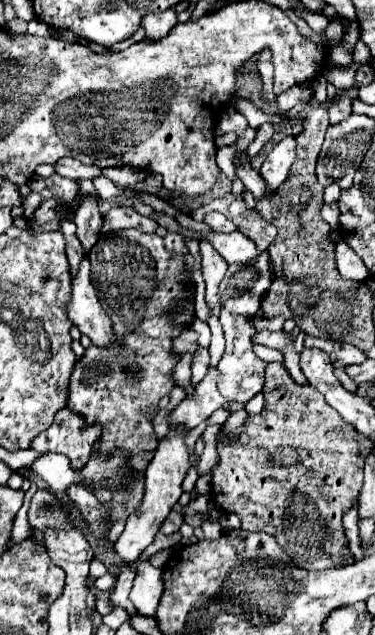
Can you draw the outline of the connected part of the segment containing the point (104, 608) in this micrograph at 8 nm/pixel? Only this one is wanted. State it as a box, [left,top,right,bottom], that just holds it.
[90,584,114,616]

